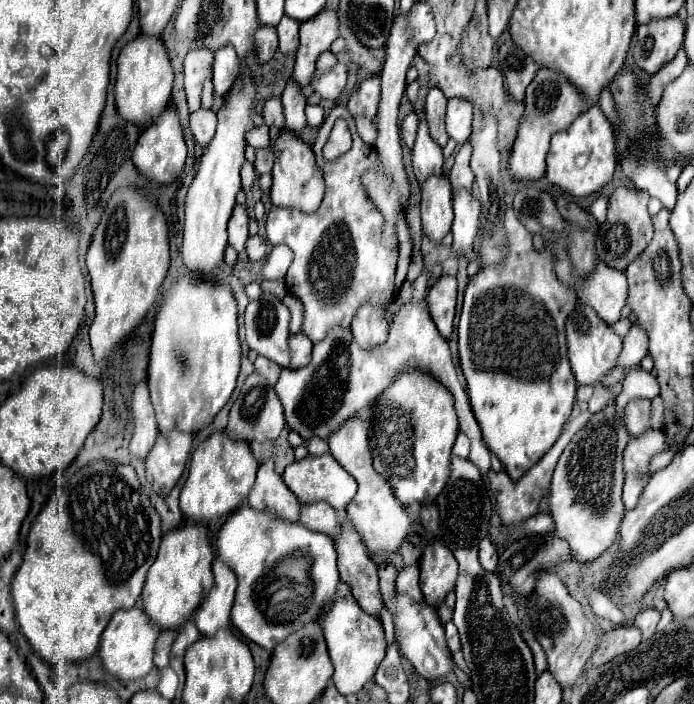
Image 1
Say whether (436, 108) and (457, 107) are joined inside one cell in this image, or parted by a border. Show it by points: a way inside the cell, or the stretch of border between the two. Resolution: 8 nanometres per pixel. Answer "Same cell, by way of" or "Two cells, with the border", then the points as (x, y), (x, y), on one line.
Two cells, with the border (448, 100), (447, 112), (445, 115), (445, 127), (449, 139)

